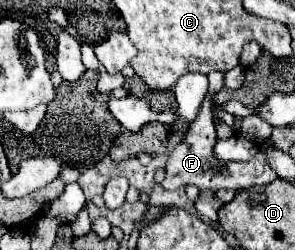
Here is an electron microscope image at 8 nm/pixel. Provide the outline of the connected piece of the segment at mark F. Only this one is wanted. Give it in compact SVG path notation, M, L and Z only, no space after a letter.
M209 72L209 92L203 100L203 106L199 110L199 116L195 122L191 122L185 138L173 148L169 162L165 166L165 180L161 182L161 186L165 190L177 190L179 186L187 186L193 184L199 190L221 190L221 188L233 188L233 190L243 190L255 184L271 184L277 178L277 172L269 166L267 156L265 156L265 144L259 148L259 152L249 160L249 162L227 162L227 164L219 164L213 158L213 146L217 142L215 136L215 124L213 124L213 112L211 112L211 94L219 92L225 86L225 74L223 72Z

